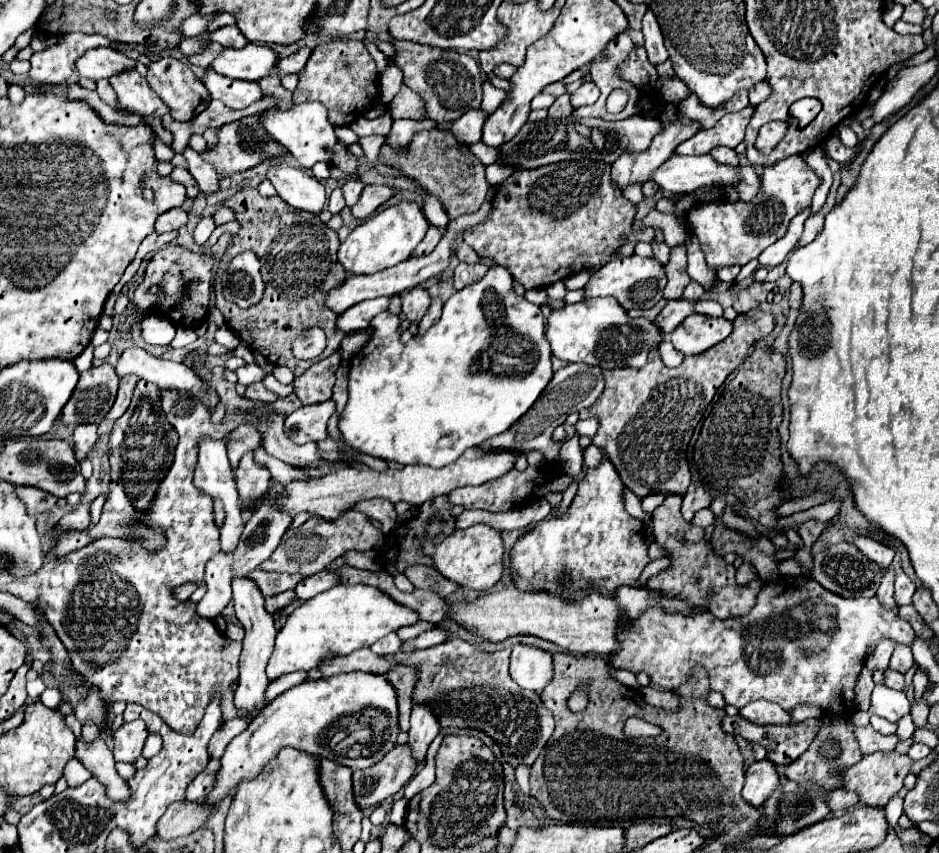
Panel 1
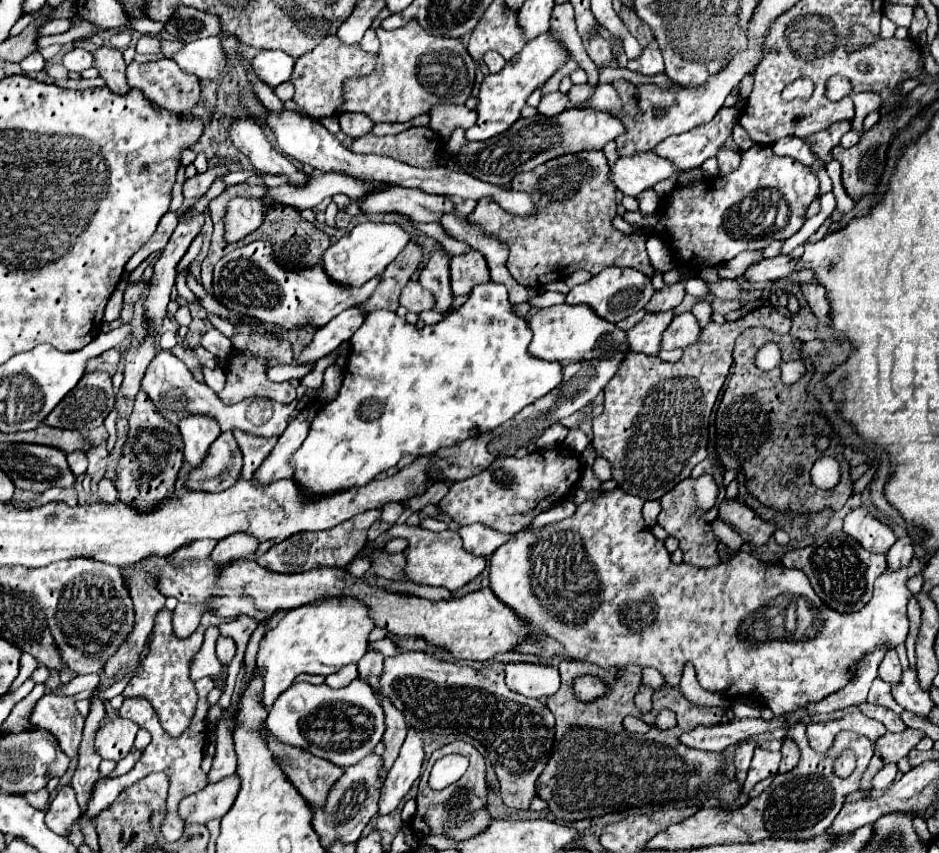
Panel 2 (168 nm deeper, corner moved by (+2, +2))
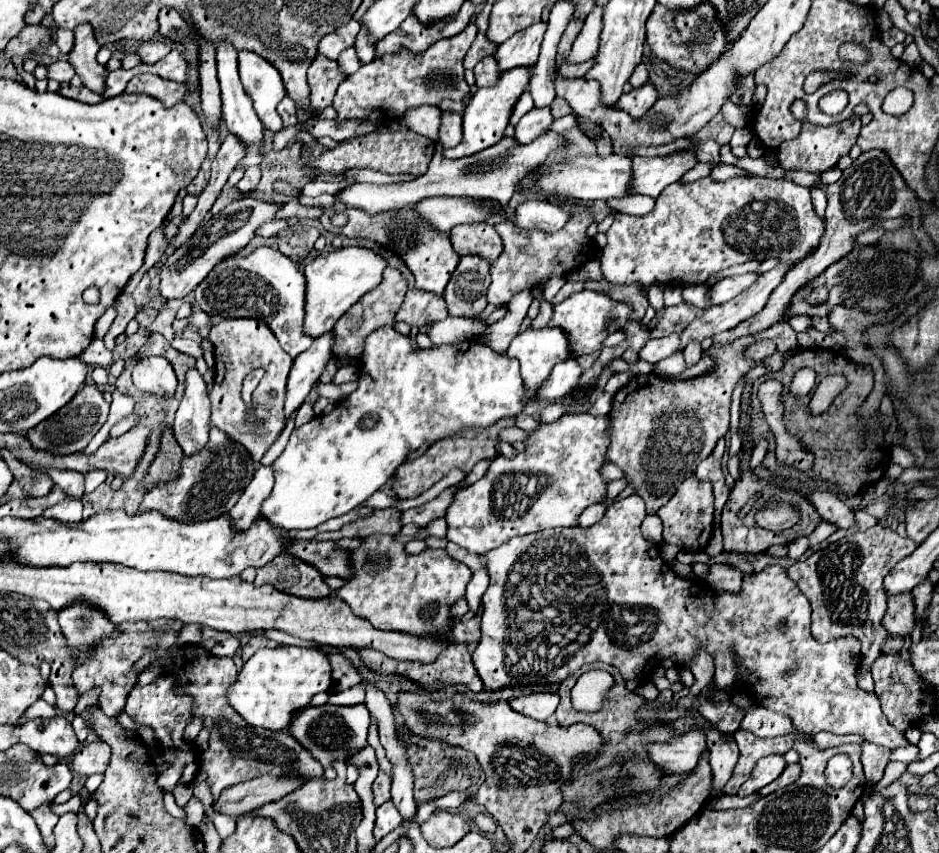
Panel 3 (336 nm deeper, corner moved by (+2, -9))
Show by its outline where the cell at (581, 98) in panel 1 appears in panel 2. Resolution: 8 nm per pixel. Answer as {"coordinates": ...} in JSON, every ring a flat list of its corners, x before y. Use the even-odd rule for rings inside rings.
{"coordinates":[[561,91,549,93,549,95,545,95,545,97,541,99,537,111,539,111,541,115,557,115,559,111,565,111,565,105,567,105,567,103,569,103,569,95,567,95,567,93,561,93]]}

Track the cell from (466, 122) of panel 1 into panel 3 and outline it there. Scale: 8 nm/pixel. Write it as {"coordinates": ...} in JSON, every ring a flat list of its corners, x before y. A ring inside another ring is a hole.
{"coordinates":[[417,106,403,114,397,124,409,128,415,134,421,134,425,138,437,140,439,124,441,124,441,110,437,106]]}

